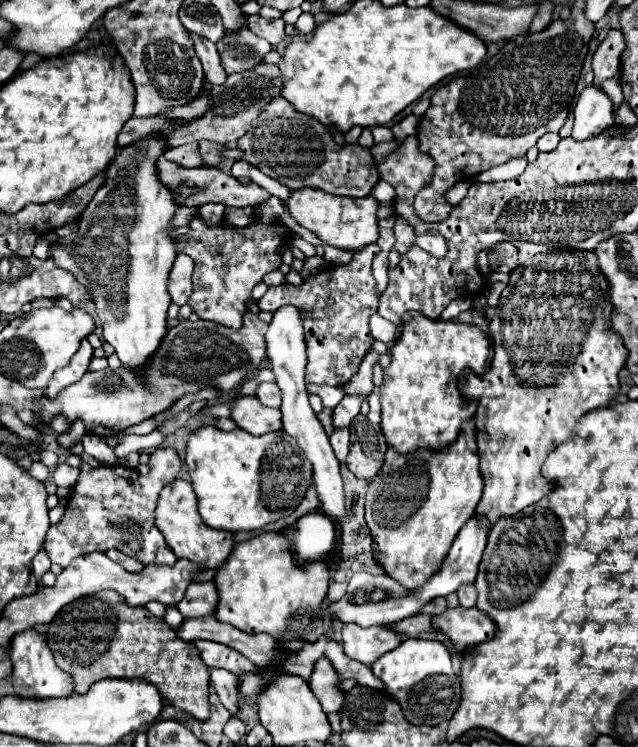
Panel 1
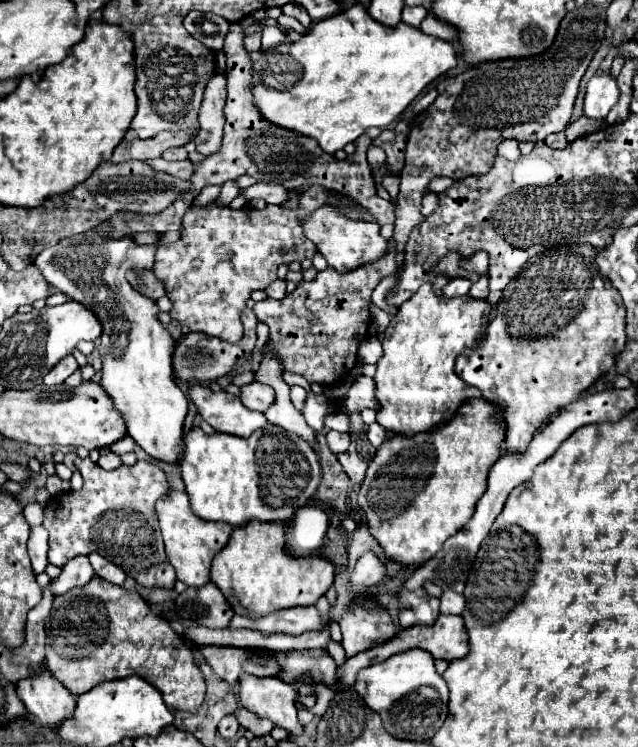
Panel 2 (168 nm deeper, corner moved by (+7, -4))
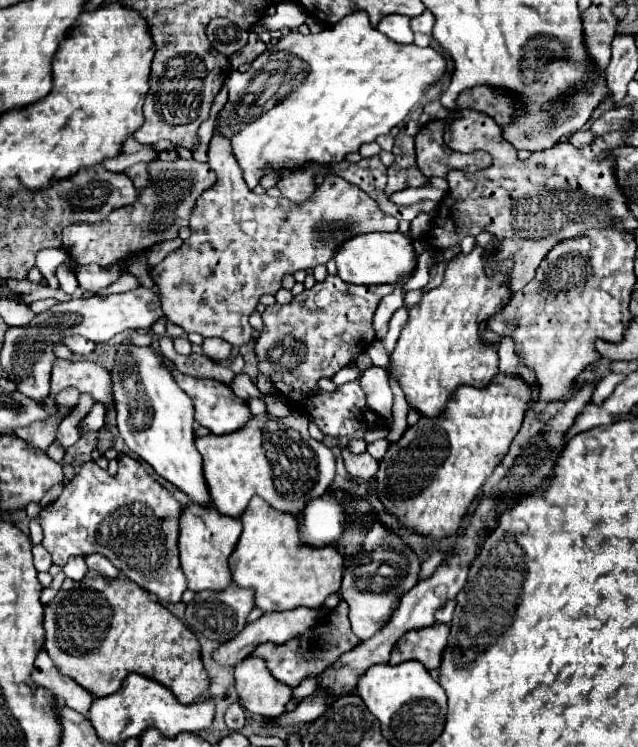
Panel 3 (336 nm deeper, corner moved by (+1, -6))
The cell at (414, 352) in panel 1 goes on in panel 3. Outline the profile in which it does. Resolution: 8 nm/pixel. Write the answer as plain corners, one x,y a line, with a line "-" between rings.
475,245
469,255
459,253
447,265
443,283
423,293
421,303
409,309
409,321
391,353
387,371
397,379
407,403
423,417
439,417
457,387
471,385
485,389
495,373
499,373
497,349
493,345
483,345
477,331
479,323
497,313
503,307
503,299
509,299
509,289
503,281
509,267
507,263
497,263
491,251
489,261
495,267
495,277
487,279
483,255
485,249

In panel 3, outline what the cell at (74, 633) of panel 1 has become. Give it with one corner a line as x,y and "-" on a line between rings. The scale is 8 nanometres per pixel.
89,571
83,581
65,579
61,591
45,609
45,649
55,667
75,683
83,685
93,697
115,693
129,673
139,673
165,685
175,693
177,701
185,705
199,701
211,685
201,661
197,637
157,599
147,599
147,591
125,577
107,579

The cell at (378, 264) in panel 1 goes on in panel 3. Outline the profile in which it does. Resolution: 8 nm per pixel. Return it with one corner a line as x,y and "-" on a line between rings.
373,341
371,347
369,347
369,357
373,361
373,365
379,365
379,367
387,367
389,365
389,353
387,349
383,347
381,341

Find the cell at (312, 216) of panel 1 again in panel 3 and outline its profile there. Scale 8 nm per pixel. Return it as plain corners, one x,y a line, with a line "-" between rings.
361,233
345,241
335,251
337,275
353,285
381,285
381,283
397,283
399,279
407,279
415,269
415,251
407,235
401,233

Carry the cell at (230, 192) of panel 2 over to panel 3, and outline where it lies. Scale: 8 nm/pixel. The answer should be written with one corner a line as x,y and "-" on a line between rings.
355,11
317,35
283,35
277,45
269,45
269,49
253,61
247,73
233,71
225,81
231,109
223,109
223,123
217,129
231,139
247,187
253,189
259,185
267,165
273,169
301,169
313,161
339,163
347,153
359,151
363,143
389,133
445,71
447,61
439,51
433,47
417,47
415,43
395,45
395,41
371,27
367,13

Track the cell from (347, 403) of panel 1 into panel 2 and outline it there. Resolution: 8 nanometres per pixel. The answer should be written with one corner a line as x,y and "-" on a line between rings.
361,375
353,387
347,393
347,401
345,407
341,407
343,413
353,413
353,411
363,411
363,409
375,409
377,411
379,401
375,397
375,381
373,377
365,377

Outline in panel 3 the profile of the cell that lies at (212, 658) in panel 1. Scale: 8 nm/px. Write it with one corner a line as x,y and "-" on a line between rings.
341,601
337,607
341,607
341,609
333,609
333,613
325,621
321,621
319,633
317,631
307,633
305,637
291,639
285,645
263,643
251,655
261,657
265,661
267,669
271,671
271,675
277,677
281,683
285,683
289,687
297,687
303,677
317,675
317,673
325,671
327,665
333,665
339,659
339,655
343,655
345,651
351,651
353,647
359,645
359,639
351,633
351,625
349,625
349,619
347,619
347,603

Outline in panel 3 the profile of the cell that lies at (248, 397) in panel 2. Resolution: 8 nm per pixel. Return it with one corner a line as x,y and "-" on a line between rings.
241,373
235,377
231,389
235,391
237,397
241,397
243,401
251,401
251,399
263,399
263,393
257,389
257,385
249,379
249,375

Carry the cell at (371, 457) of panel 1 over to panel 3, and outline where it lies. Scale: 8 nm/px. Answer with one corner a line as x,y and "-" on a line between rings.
343,451
343,459
349,475
357,481
371,481
377,473
377,459
373,459
369,453
353,455
349,451

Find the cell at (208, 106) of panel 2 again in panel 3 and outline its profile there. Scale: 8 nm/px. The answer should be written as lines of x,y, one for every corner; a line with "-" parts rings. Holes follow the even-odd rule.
213,133
207,157
207,163
217,173
217,183
215,187
203,191
195,203
189,219
191,237
151,269
151,275
161,291
161,307
165,317
183,327
185,333
221,337
233,347
243,347
253,339
253,327
249,325
247,317
255,311
261,295
277,293
281,289
281,279
285,273
325,265
333,257
335,249
357,233
397,231
395,217
385,215
365,191
337,175
327,175
321,187
317,187
305,203
295,205
285,197
255,195
251,189
247,189
243,171
231,153
231,141
227,141
221,133
-
243,223
255,223
255,233
243,231

